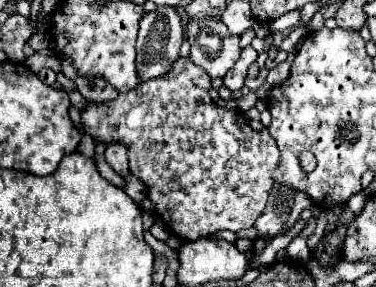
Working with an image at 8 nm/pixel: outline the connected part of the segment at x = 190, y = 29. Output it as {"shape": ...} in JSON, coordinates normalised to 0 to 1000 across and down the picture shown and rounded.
{"shape":[[[513,63],[497,84],[492,132],[508,153],[508,216],[540,237],[561,272],[593,272],[641,181],[636,125],[620,125],[577,63]]]}

